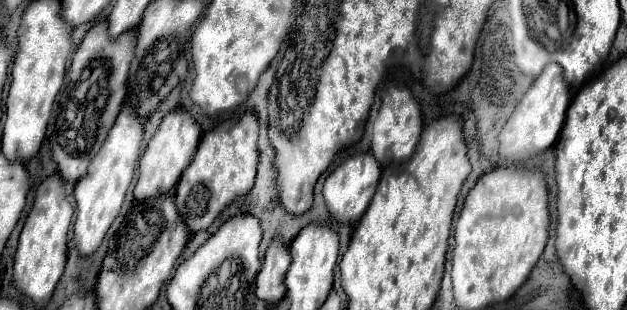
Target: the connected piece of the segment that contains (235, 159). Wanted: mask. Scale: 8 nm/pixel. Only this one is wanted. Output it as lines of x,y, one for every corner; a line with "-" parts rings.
243,113
237,119
217,125
201,139
199,149
191,165
183,171
175,191
175,205
179,217
189,227
191,233
207,229
229,203
249,193
249,189
253,187
259,157
257,131
259,131
257,117
253,113

